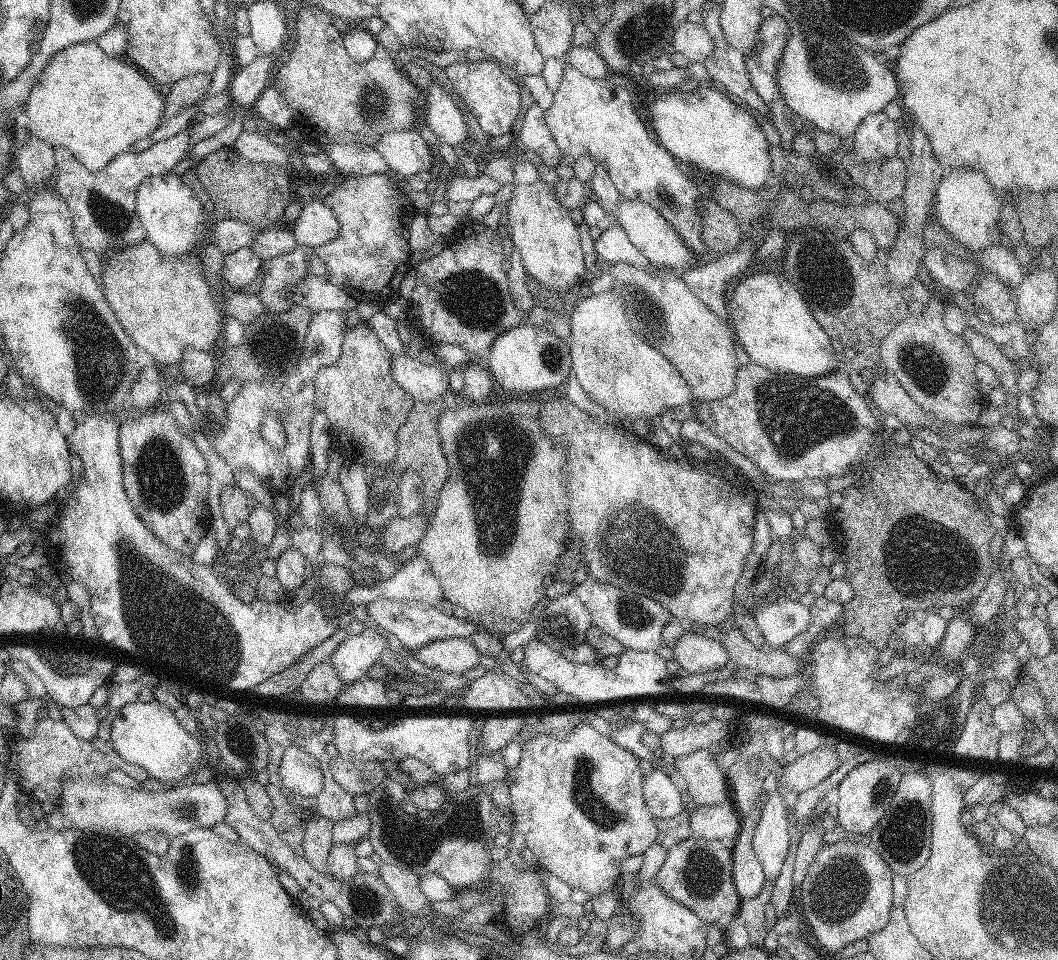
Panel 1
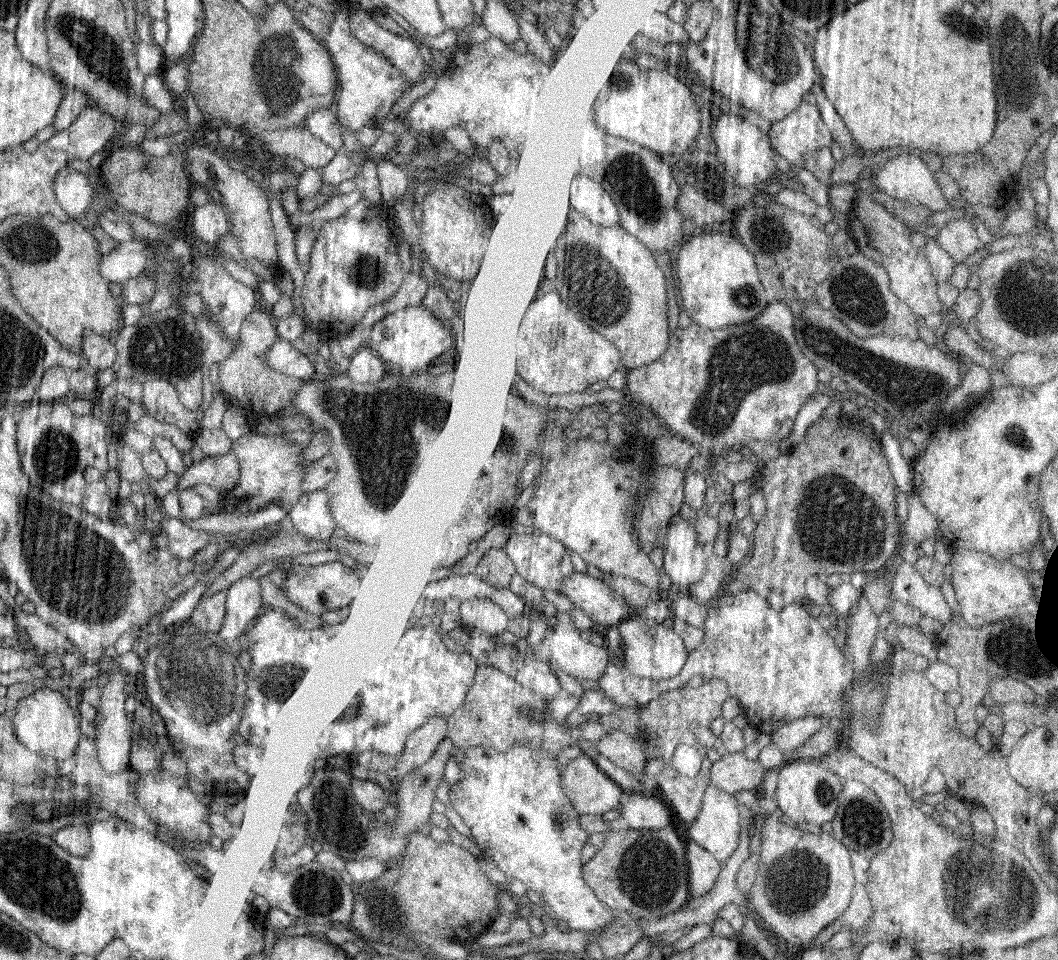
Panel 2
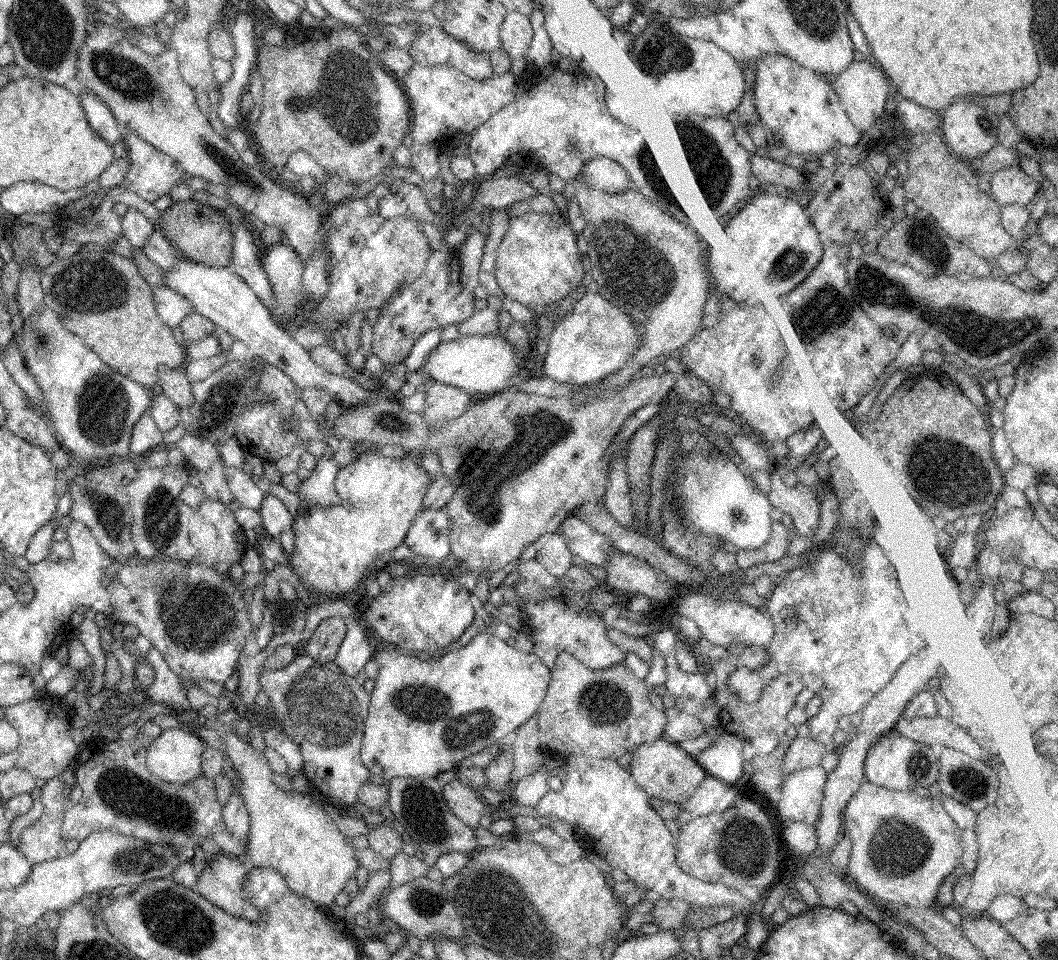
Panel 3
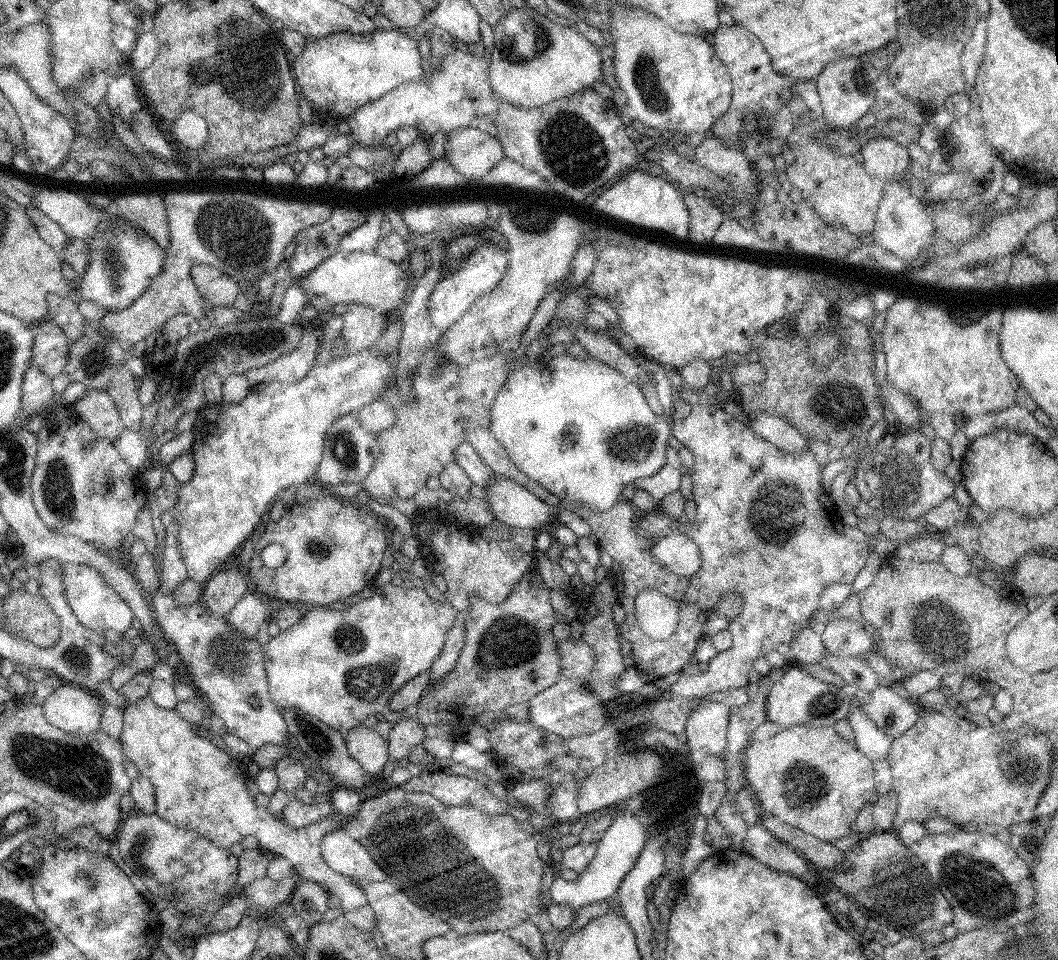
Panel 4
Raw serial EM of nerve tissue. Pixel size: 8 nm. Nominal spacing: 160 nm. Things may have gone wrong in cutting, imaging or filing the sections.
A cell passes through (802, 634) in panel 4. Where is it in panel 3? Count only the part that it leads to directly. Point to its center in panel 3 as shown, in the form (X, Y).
(929, 732)

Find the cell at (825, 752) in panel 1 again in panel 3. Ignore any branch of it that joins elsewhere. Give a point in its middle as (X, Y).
(805, 752)

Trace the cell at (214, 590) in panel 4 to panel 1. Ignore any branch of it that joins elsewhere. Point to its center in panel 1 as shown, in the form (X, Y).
(323, 685)

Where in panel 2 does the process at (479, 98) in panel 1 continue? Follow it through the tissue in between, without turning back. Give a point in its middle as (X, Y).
(400, 50)

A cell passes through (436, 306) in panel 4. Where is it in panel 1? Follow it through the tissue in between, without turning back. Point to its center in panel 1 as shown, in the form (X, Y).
(613, 365)

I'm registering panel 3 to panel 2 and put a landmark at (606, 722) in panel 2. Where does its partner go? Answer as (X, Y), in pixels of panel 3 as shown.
(684, 708)

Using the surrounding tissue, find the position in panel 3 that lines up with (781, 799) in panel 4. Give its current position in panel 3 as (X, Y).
(874, 862)

